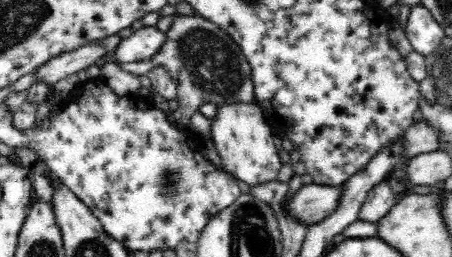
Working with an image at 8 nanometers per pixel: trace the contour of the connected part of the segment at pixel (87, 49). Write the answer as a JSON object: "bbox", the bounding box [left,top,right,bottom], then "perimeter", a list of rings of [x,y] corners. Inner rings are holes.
{"bbox":[35,39,107,87],"perimeter":[[[92,39],[78,49],[70,49],[70,51],[64,51],[60,55],[50,58],[39,67],[35,79],[37,81],[43,79],[43,81],[50,83],[52,87],[53,84],[69,74],[77,73],[81,69],[94,65],[107,52],[107,49],[101,43],[101,39]]]}

